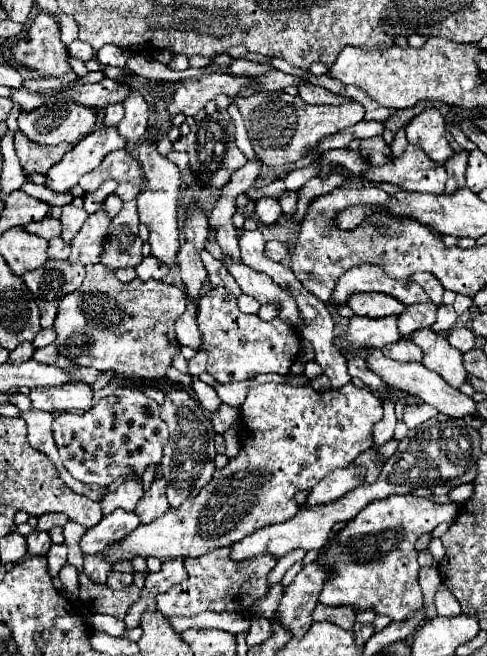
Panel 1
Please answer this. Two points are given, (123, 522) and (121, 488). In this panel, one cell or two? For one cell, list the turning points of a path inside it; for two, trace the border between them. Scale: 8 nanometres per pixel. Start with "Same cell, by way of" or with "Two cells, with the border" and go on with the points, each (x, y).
Two cells, with the border (103, 516), (108, 516), (110, 513), (116, 512), (118, 509), (123, 509), (125, 512), (135, 512)

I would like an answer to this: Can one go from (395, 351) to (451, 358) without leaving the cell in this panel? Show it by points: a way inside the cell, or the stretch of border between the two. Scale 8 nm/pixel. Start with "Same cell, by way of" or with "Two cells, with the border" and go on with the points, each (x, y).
Two cells, with the border (409, 338), (409, 340), (412, 340), (424, 352), (424, 358), (422, 362)

